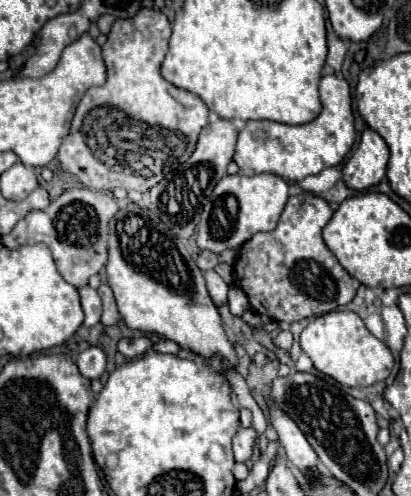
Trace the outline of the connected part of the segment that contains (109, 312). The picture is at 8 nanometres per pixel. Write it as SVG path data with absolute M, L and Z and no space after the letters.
M104 282L104 284L100 284L100 288L98 288L98 294L100 294L100 298L102 298L102 304L104 304L102 324L104 324L104 326L112 326L112 324L116 324L116 320L118 320L120 316L118 316L116 302L114 302L114 296L112 296L112 290L110 290L110 286L108 286L106 282Z

